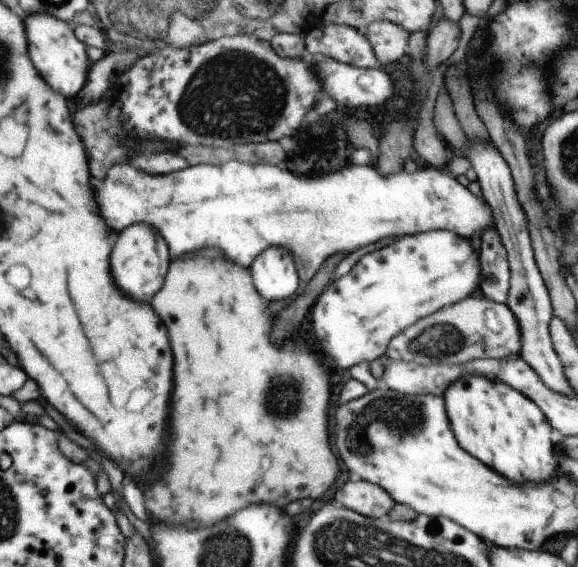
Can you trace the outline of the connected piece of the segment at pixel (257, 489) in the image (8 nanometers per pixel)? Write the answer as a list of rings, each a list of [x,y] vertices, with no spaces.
[[[205,249],[205,253],[189,253],[189,257],[181,257],[181,261],[173,259],[173,269],[168,269],[163,289],[159,289],[161,293],[158,291],[157,297],[153,297],[151,305],[157,313],[161,313],[161,321],[169,325],[169,337],[173,337],[173,357],[177,357],[177,365],[173,365],[173,405],[169,411],[169,469],[167,475],[161,475],[157,481],[149,481],[149,497],[153,499],[153,503],[159,503],[163,511],[173,511],[179,517],[195,517],[197,521],[205,519],[205,525],[213,525],[251,504],[275,504],[283,509],[291,501],[299,502],[299,499],[304,497],[321,497],[335,481],[335,473],[339,469],[337,457],[331,453],[327,441],[327,369],[321,365],[321,361],[313,355],[311,347],[301,337],[291,337],[282,344],[271,343],[269,331],[272,331],[276,317],[269,311],[267,302],[252,284],[250,268],[228,260],[219,249]]]

